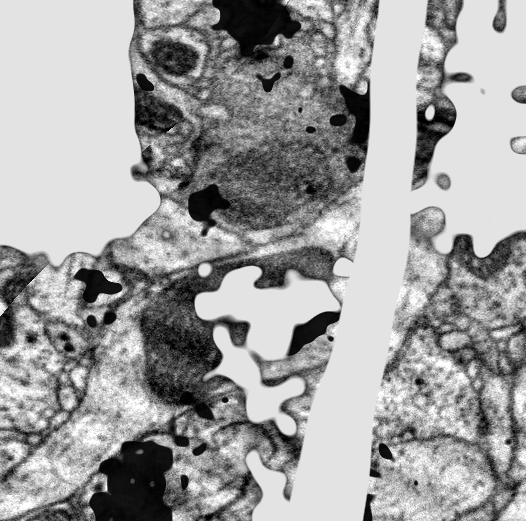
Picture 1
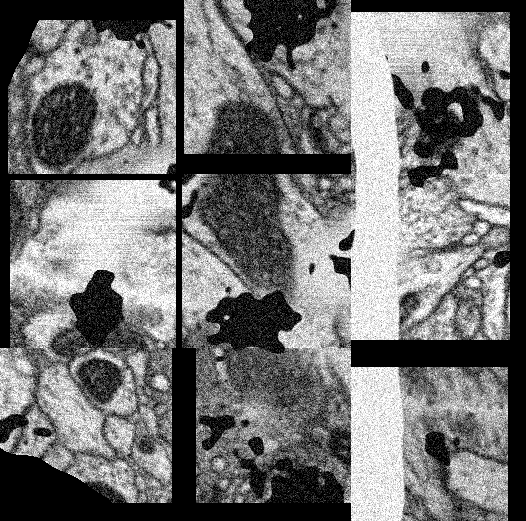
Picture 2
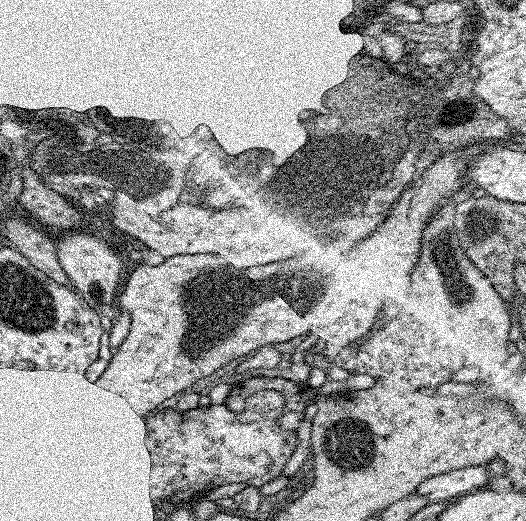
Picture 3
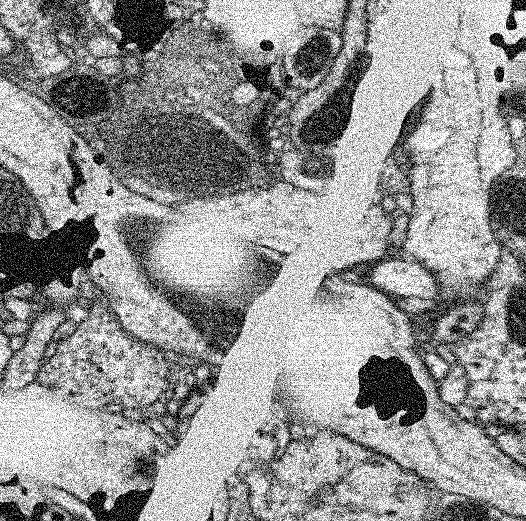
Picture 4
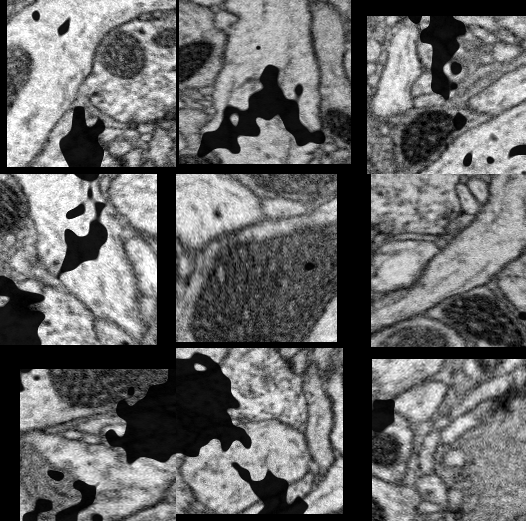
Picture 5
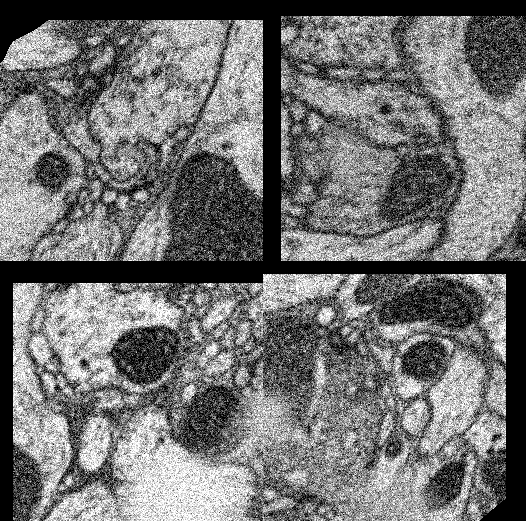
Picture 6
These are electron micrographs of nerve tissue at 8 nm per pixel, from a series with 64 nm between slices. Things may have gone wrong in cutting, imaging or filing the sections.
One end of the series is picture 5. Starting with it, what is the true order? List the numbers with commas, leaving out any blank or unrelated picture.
5, 1, 4, 6, 2, 3

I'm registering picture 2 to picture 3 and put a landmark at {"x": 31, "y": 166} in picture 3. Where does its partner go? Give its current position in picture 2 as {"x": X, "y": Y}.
{"x": 39, "y": 254}

